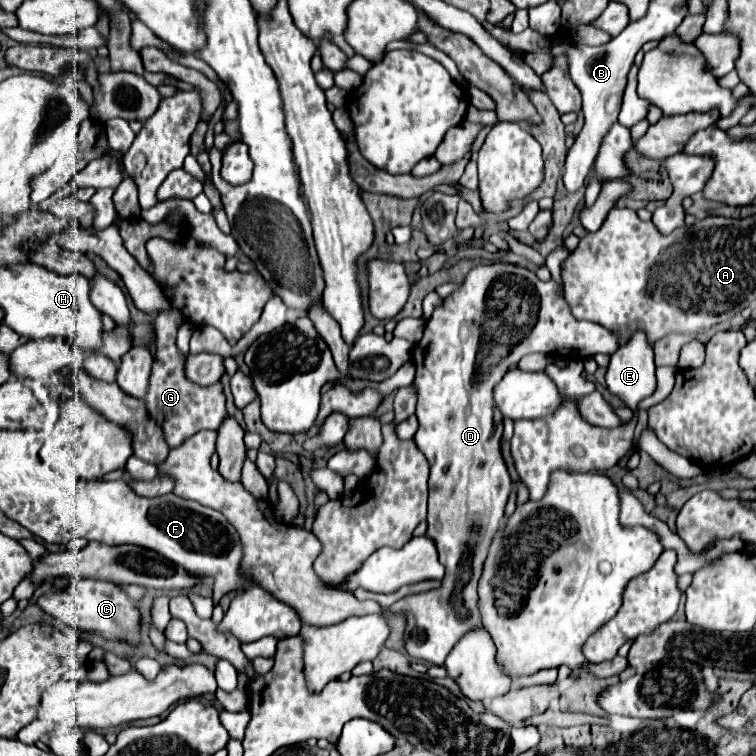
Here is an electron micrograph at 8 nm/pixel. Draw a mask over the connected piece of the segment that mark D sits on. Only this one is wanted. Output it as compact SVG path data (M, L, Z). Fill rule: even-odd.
M508 262L494 264L478 264L474 266L464 282L454 290L448 298L444 298L432 312L426 322L426 330L420 342L414 344L414 366L416 378L414 386L418 388L418 432L414 436L420 452L430 460L430 480L428 480L428 532L438 548L440 562L446 568L446 576L442 580L442 588L422 592L416 596L406 596L398 600L390 612L406 612L408 628L406 628L406 652L412 658L424 660L428 664L442 666L446 656L452 652L458 640L476 628L482 626L482 614L478 614L478 580L482 576L482 564L486 562L492 538L496 536L504 508L508 504L508 496L512 492L512 478L506 470L500 438L502 424L494 426L492 410L492 388L502 380L502 376L520 362L522 356L532 352L544 352L550 356L564 356L568 360L580 358L586 360L594 354L612 354L618 350L618 338L596 322L576 320L570 312L570 306L564 298L562 282L542 282L536 272Z

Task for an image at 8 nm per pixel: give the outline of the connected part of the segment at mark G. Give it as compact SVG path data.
M174 308L172 312L162 312L156 316L156 358L152 364L152 376L150 376L150 388L144 398L148 412L152 418L156 418L158 424L162 424L164 438L170 444L170 448L178 448L186 438L194 436L200 430L218 430L226 420L226 408L224 408L224 392L220 382L214 386L198 386L192 384L184 376L184 356L180 356L176 348L176 330L180 324L182 314L178 314Z

